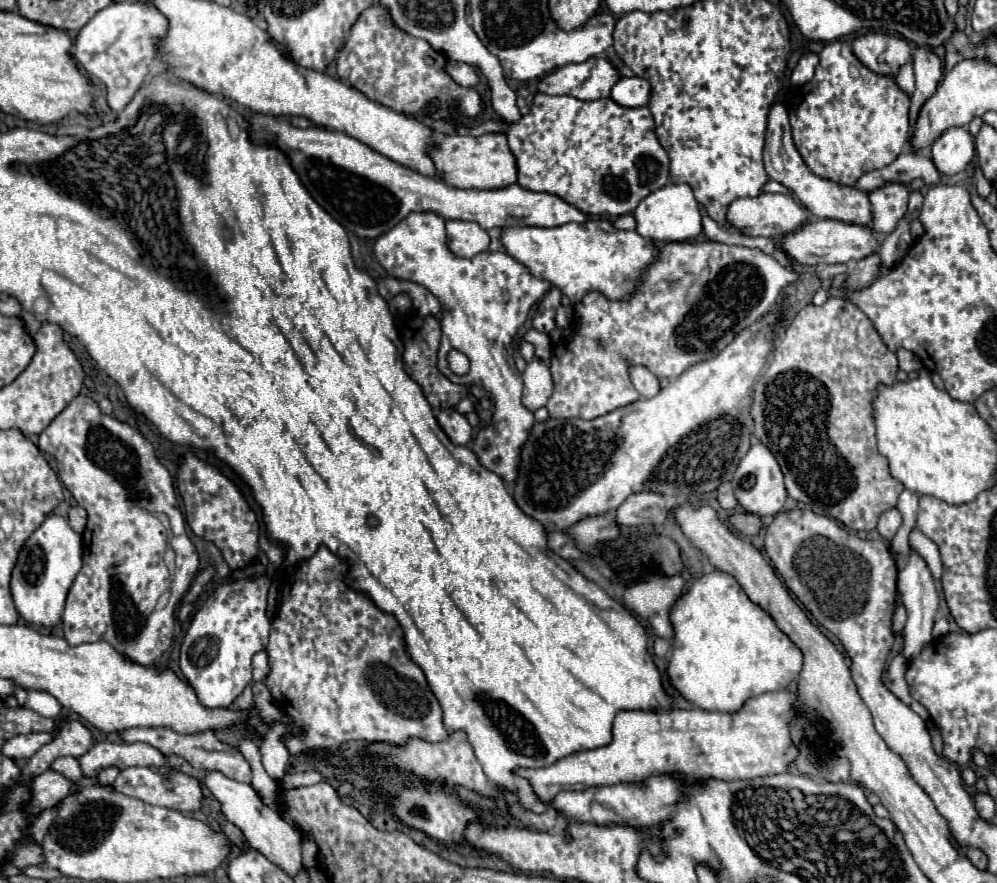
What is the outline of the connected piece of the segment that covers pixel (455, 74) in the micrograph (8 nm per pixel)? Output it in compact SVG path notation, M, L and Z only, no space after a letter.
M449 62L447 64L447 74L461 86L475 86L479 82L479 76L473 66L461 64L461 62Z

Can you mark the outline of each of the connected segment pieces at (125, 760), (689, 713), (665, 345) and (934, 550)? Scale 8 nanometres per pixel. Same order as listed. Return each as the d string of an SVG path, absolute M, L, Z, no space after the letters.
M95 742L83 756L77 758L85 776L97 776L103 768L117 766L163 766L165 756L149 744Z
M789 690L767 692L745 702L737 714L707 710L669 710L619 712L613 722L613 742L603 748L583 750L561 758L549 768L521 768L519 776L527 778L543 802L553 800L561 790L583 790L589 786L643 782L653 774L687 774L691 782L705 778L751 780L787 772L799 756L789 736L789 722L795 716L795 694Z
M671 242L665 248L661 248L661 254L657 258L657 262L647 270L645 278L639 284L639 290L635 292L635 296L627 302L611 302L607 300L603 294L599 292L589 292L575 308L575 336L555 344L553 348L553 358L551 358L551 374L553 374L553 382L555 382L555 390L553 396L549 400L549 416L551 418L583 418L583 420L593 420L597 416L603 416L615 408L627 406L635 400L639 400L639 392L633 388L631 380L629 380L629 364L641 364L645 368L649 368L657 378L679 378L689 366L709 360L713 356L717 356L741 330L749 328L753 322L757 322L761 316L765 316L777 302L777 298L781 296L781 292L799 278L797 272L783 268L775 258L771 258L769 254L757 250L757 248L745 248L745 246L727 246L727 244L719 244L719 242Z
M915 528L915 530L911 532L911 536L909 536L909 544L911 544L911 548L913 548L915 552L921 554L921 558L927 562L927 566L929 566L929 570L935 578L942 576L943 564L941 556L939 556L939 548L937 548L937 544L935 544L933 540L925 538L925 534L921 534L921 532Z

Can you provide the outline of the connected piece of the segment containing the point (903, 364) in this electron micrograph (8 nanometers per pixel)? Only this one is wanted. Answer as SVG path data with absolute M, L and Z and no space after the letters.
M905 348L897 350L897 358L899 358L899 368L905 370L905 372L919 372L923 368L921 360L913 352L909 352Z

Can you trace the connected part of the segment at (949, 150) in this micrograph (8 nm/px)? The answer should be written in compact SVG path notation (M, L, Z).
M949 128L931 144L931 160L941 174L957 174L967 168L975 156L973 136L967 128Z

